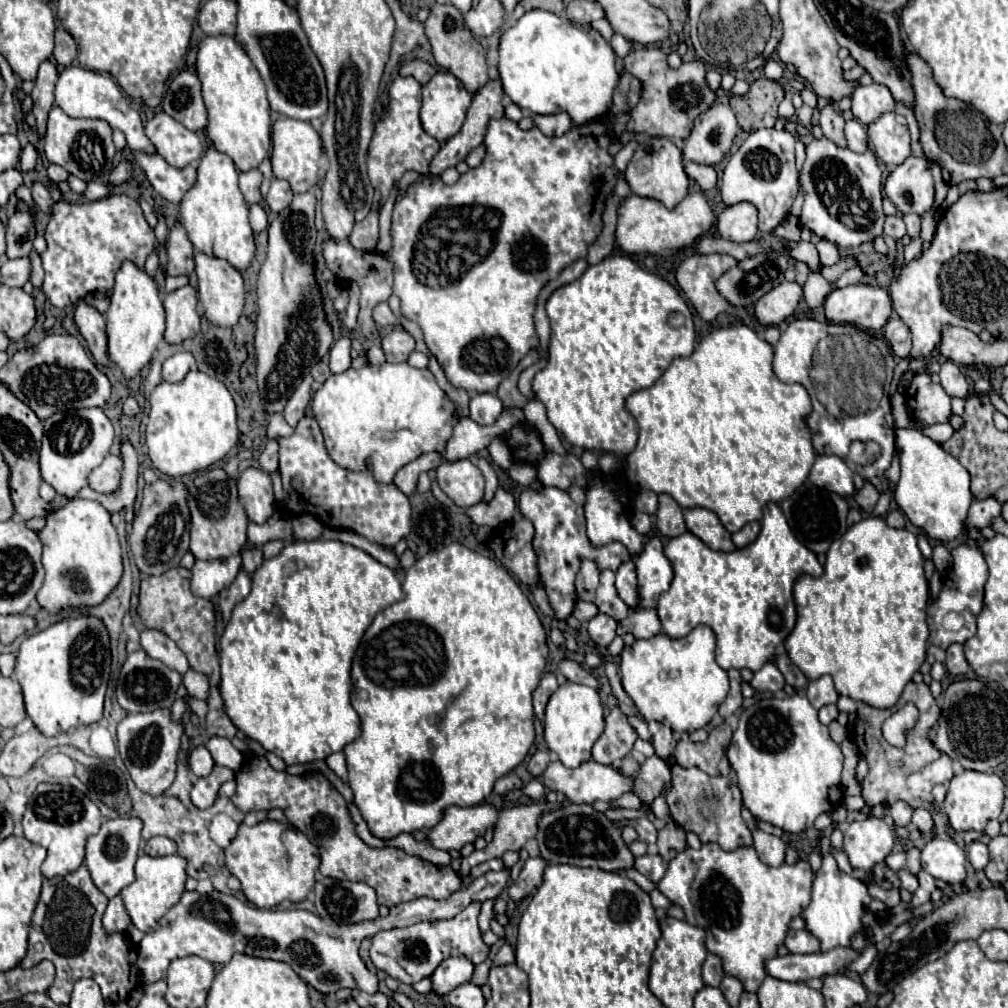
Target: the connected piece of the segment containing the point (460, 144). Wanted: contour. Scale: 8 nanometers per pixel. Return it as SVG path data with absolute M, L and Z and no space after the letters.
M490 80L484 88L480 88L474 98L472 98L472 106L468 108L468 114L466 114L466 120L460 128L458 134L454 134L450 140L446 140L442 144L442 148L438 150L438 154L432 158L430 162L430 174L432 176L440 176L446 168L450 166L456 166L458 162L466 160L466 156L470 154L470 150L474 150L476 146L480 146L484 142L484 134L486 134L486 126L492 118L502 118L504 116L504 106L502 106L502 96L504 96L504 90L502 90L502 84L498 80Z

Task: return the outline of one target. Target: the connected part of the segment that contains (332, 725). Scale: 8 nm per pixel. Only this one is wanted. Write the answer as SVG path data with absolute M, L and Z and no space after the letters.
M314 540L314 542L290 542L284 546L284 550L270 560L264 560L262 566L254 572L252 578L252 590L248 594L246 600L242 600L240 604L236 604L230 622L226 624L226 630L220 638L220 672L222 672L222 686L220 686L220 694L224 698L226 704L226 712L230 716L230 720L252 740L260 742L264 750L274 752L276 756L280 756L288 766L292 764L304 764L304 762L312 762L312 760L324 760L334 752L342 752L346 744L350 744L352 740L356 740L362 732L360 728L360 718L356 714L356 710L350 706L350 690L352 690L352 680L350 680L350 666L352 666L352 658L354 652L366 632L366 628L372 624L374 616L388 608L388 604L394 604L396 600L402 600L404 592L402 592L402 584L396 576L394 570L390 570L388 566L380 564L378 560L374 560L368 552L352 546L352 544L344 544L340 540Z

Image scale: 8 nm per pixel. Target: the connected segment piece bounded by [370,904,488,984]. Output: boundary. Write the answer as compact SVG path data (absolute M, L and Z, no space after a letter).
M470 904L450 920L418 922L414 926L378 932L372 938L370 958L376 968L384 970L388 976L398 978L406 984L416 984L422 978L430 976L438 968L438 964L450 956L464 954L474 964L480 964L488 956L488 946L484 944L482 934L478 930L478 914L480 914L480 904Z

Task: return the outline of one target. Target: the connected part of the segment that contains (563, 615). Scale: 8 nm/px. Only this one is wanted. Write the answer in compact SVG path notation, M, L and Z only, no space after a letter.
M524 488L518 498L518 508L524 518L534 524L534 552L538 556L538 572L548 594L548 602L558 620L566 620L576 606L574 576L580 568L580 556L596 560L598 568L616 570L624 560L630 560L628 550L620 542L594 548L586 536L586 520L582 506L576 506L568 492L560 488Z

